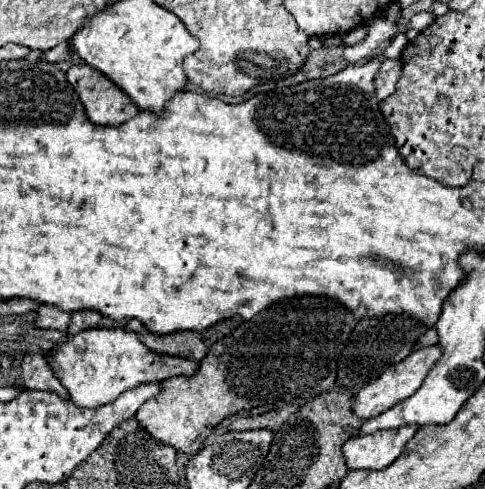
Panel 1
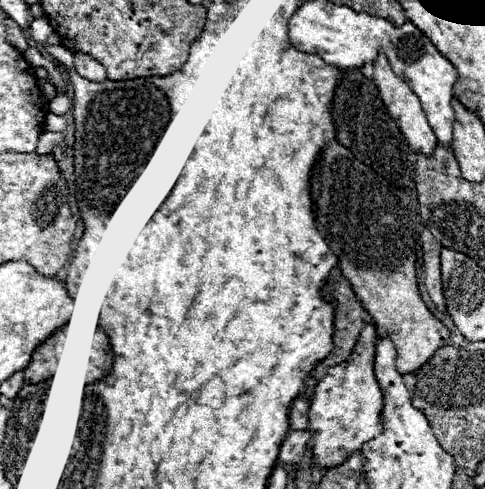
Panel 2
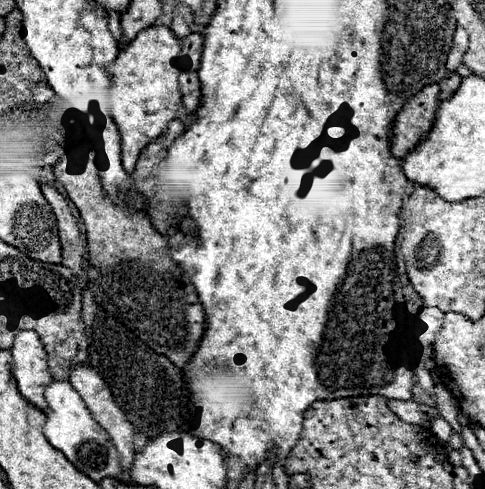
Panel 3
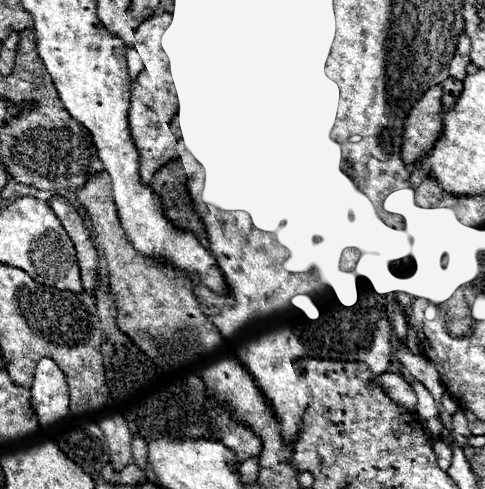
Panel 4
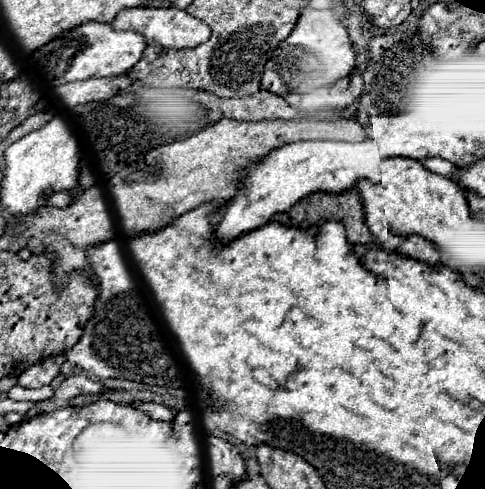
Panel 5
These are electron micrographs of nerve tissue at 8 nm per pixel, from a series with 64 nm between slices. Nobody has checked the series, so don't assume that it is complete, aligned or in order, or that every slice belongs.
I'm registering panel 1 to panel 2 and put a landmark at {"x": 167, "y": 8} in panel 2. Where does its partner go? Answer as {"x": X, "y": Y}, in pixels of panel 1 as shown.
{"x": 461, "y": 146}

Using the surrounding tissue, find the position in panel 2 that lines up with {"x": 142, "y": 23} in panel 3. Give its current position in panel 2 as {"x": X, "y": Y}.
{"x": 334, "y": 478}

